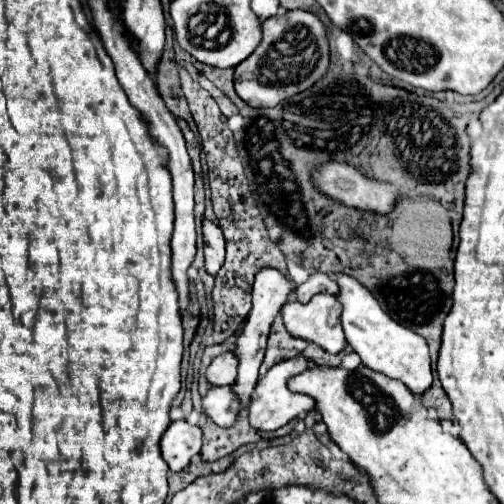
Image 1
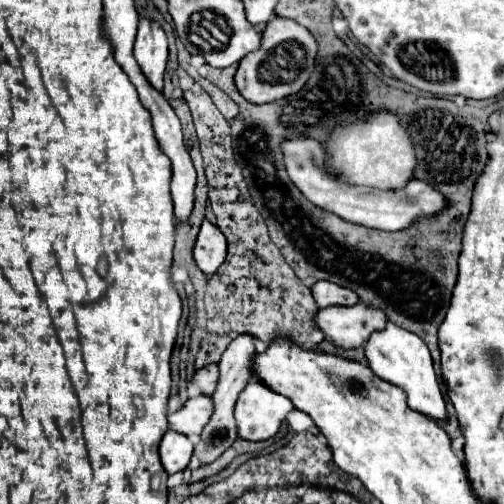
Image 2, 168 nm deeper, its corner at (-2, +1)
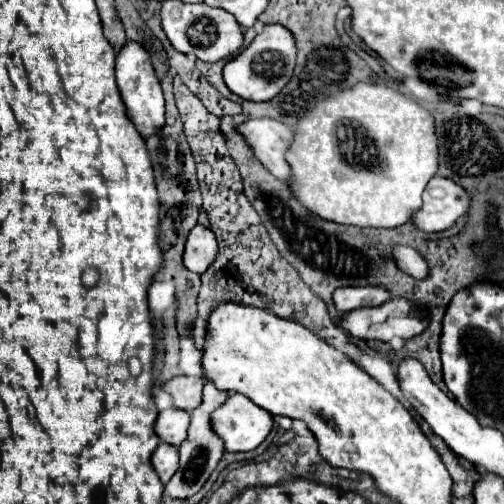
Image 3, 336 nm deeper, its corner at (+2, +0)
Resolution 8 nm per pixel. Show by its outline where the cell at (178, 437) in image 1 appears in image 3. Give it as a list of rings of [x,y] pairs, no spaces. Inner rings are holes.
[[[160,444],[152,456],[152,466],[154,470],[158,472],[162,484],[166,484],[174,472],[176,472],[176,466],[178,466],[178,454],[176,454],[176,448],[174,446],[168,446],[168,444]]]

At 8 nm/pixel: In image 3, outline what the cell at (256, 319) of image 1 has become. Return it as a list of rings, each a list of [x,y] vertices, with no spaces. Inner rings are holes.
[[[206,382],[204,386],[204,396],[202,396],[202,404],[190,412],[192,420],[190,420],[190,428],[188,428],[188,438],[178,446],[180,452],[180,468],[178,472],[172,476],[172,480],[166,484],[164,494],[174,498],[174,500],[188,500],[192,498],[208,480],[208,476],[214,472],[218,460],[224,454],[224,444],[220,442],[220,438],[216,438],[216,434],[212,434],[212,428],[208,426],[208,418],[212,414],[212,410],[216,410],[218,406],[224,404],[224,400],[228,398],[228,394],[216,390],[216,386],[212,386],[212,382]]]

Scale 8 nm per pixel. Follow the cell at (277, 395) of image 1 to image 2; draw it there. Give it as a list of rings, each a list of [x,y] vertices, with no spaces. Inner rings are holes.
[[[250,381],[236,403],[238,435],[248,441],[266,441],[274,437],[286,415],[294,409],[292,401],[274,393],[260,381]]]

